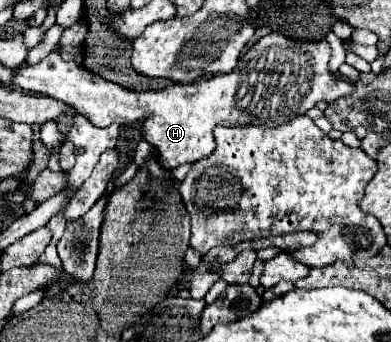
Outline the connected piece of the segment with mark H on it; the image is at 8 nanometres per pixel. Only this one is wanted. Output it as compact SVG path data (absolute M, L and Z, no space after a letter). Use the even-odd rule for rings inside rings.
M272 31L238 59L234 71L194 83L172 83L156 91L132 91L82 69L74 61L62 61L60 51L52 51L38 65L16 69L16 85L30 93L72 103L72 107L86 115L96 127L140 123L144 139L158 149L162 167L174 169L182 163L208 157L216 149L214 127L218 125L278 127L298 115L306 115L318 101L332 103L350 95L356 85L348 79L338 79L336 73L330 71L330 57L332 49L326 39L296 41Z

